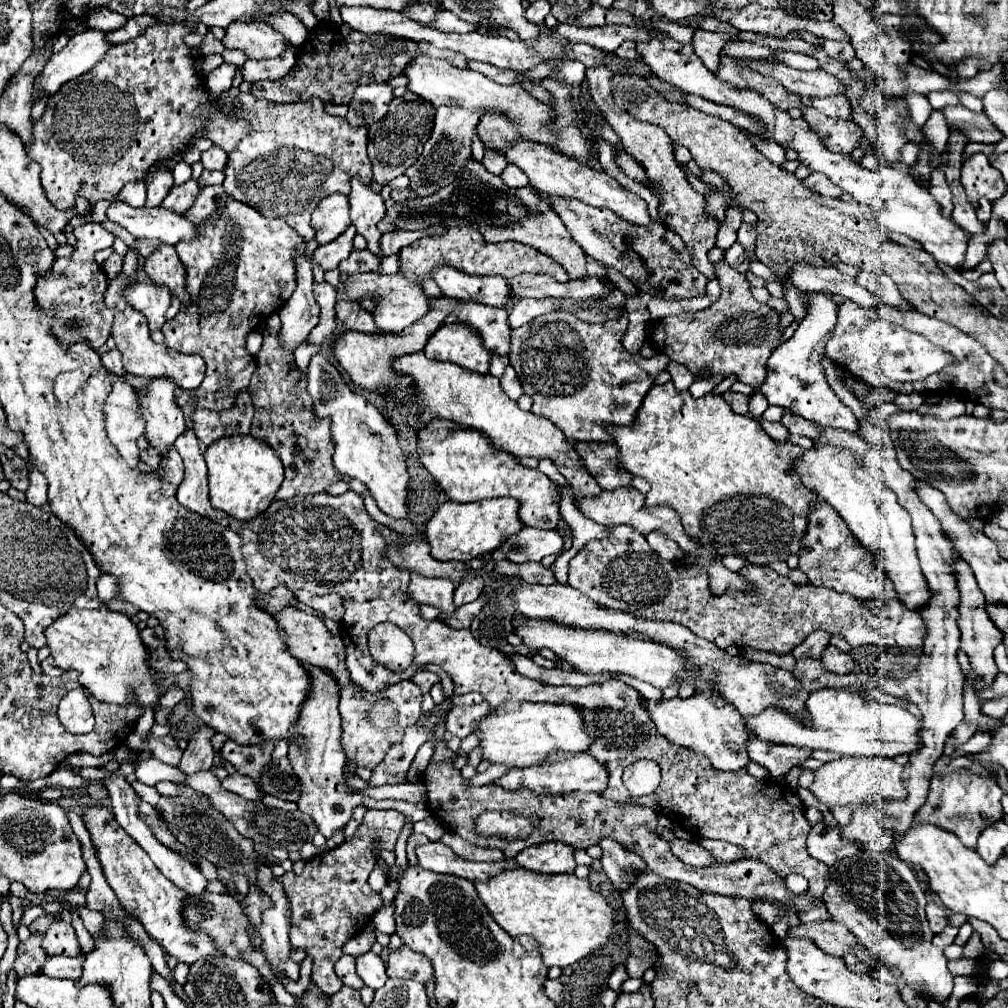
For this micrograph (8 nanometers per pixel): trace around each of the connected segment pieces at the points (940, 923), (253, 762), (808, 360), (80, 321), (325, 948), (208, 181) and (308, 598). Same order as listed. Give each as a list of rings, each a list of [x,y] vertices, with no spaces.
[[[927,903],[927,921],[933,933],[941,933],[947,925],[947,909],[937,903]]]
[[[227,741],[221,749],[221,755],[225,761],[231,761],[239,773],[251,777],[257,783],[259,791],[263,791],[259,779],[261,779],[263,767],[269,765],[271,761],[271,751],[273,751],[273,745],[269,743],[265,743],[265,747],[241,747],[233,741]]]
[[[817,291],[809,293],[807,303],[807,315],[785,343],[777,347],[777,351],[771,355],[767,367],[767,377],[761,385],[753,387],[753,393],[763,395],[769,405],[781,405],[801,417],[811,417],[811,421],[819,423],[821,427],[841,427],[845,431],[857,431],[857,419],[851,413],[849,407],[845,407],[833,389],[829,387],[823,371],[823,357],[825,357],[825,345],[833,335],[833,329],[837,325],[837,303],[833,299],[833,293],[829,291]]]
[[[85,223],[75,227],[75,237],[77,245],[73,257],[55,259],[51,273],[37,281],[35,295],[41,307],[59,309],[59,317],[53,323],[53,333],[57,335],[57,339],[61,339],[65,345],[87,339],[91,347],[99,349],[111,335],[113,311],[103,301],[103,293],[107,289],[107,277],[101,265],[93,259],[93,255],[95,251],[109,249],[113,245],[113,235],[99,223]]]
[[[367,809],[363,823],[359,825],[353,839],[341,843],[335,849],[325,851],[319,865],[315,865],[315,857],[311,857],[305,863],[301,875],[285,873],[281,877],[283,889],[291,901],[291,919],[293,919],[291,945],[313,957],[311,979],[325,995],[333,995],[343,987],[343,983],[333,971],[335,961],[343,955],[341,951],[343,943],[355,937],[357,933],[361,933],[363,927],[371,921],[373,913],[381,907],[379,893],[373,893],[367,883],[367,877],[375,867],[373,849],[371,849],[373,839],[378,840],[381,851],[394,851],[403,825],[405,817],[397,811]]]
[[[203,171],[201,173],[201,177],[197,179],[197,183],[201,185],[201,187],[211,187],[211,185],[219,185],[219,183],[223,183],[223,179],[225,179],[225,173],[223,171]]]
[[[297,591],[295,595],[297,595],[297,599],[301,603],[323,611],[327,617],[331,617],[337,623],[341,621],[341,615],[343,615],[345,609],[343,609],[343,601],[341,601],[341,597],[337,593],[329,593],[329,595],[319,597],[319,595],[311,595],[309,591]]]

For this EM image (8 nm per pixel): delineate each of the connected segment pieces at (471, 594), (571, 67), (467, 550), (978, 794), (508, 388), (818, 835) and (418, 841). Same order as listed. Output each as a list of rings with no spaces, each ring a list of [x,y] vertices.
[[[461,583],[461,587],[457,587],[453,593],[453,603],[455,607],[461,607],[465,603],[475,601],[479,595],[481,595],[481,583]]]
[[[567,61],[565,65],[559,65],[559,69],[561,71],[553,77],[571,85],[579,85],[581,77],[585,77],[585,65],[581,61]]]
[[[511,497],[483,499],[473,503],[445,501],[427,521],[423,531],[427,543],[431,545],[431,557],[439,561],[451,561],[451,559],[471,561],[475,557],[499,549],[509,535],[517,533],[523,527],[517,517],[517,511],[519,511],[519,501]]]
[[[967,769],[951,771],[947,775],[933,775],[927,801],[915,813],[915,819],[953,831],[965,843],[965,847],[975,847],[979,833],[989,823],[995,823],[997,819],[1003,817],[1001,797],[1003,797],[1003,791],[997,779],[993,779],[991,775],[977,775]]]
[[[511,365],[505,369],[505,373],[503,373],[503,377],[501,377],[501,387],[503,387],[503,391],[505,391],[511,399],[515,399],[515,401],[517,401],[517,399],[521,397],[521,393],[523,393],[521,383],[519,383],[519,379],[517,379],[517,375],[515,375],[515,371],[513,371]]]
[[[817,823],[809,837],[807,837],[807,847],[809,847],[809,855],[823,861],[825,865],[833,865],[837,859],[843,857],[851,857],[857,853],[857,847],[853,847],[851,843],[841,843],[841,835],[839,829],[827,829],[823,823]]]
[[[413,833],[407,841],[407,859],[409,859],[409,865],[415,865],[417,857],[415,857],[415,847],[417,845],[425,845],[429,839],[423,834]]]

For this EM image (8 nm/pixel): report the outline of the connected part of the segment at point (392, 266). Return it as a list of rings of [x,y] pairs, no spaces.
[[[391,255],[391,257],[383,257],[381,259],[381,265],[379,265],[379,269],[377,269],[377,273],[379,275],[393,275],[395,271],[397,271],[397,267],[399,267],[399,263],[397,263],[397,255]]]

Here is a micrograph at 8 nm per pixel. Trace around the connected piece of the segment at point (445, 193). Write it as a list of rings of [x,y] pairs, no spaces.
[[[469,159],[469,163],[465,163],[455,183],[443,187],[435,195],[409,199],[409,203],[395,203],[377,223],[377,229],[381,233],[391,233],[401,229],[425,229],[431,225],[469,225],[481,231],[485,241],[519,241],[523,245],[535,247],[541,253],[553,257],[569,273],[571,279],[579,279],[585,275],[607,275],[603,263],[581,251],[581,247],[565,229],[559,215],[549,207],[549,203],[539,199],[531,187],[511,189],[501,181],[501,177],[489,175],[489,171],[485,171],[485,167],[475,159]]]

